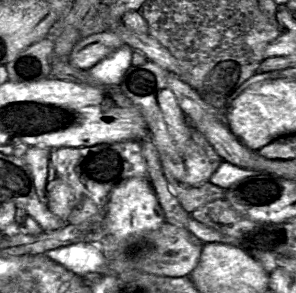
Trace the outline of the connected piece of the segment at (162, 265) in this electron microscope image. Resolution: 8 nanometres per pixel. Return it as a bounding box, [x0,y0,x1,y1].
[125,223,202,277]

